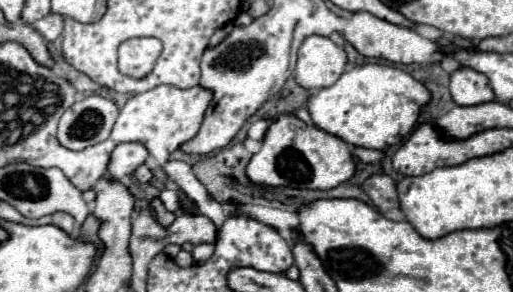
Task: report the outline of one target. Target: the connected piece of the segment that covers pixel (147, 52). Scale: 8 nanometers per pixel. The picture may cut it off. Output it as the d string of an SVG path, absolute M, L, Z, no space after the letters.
M153 37L127 39L119 47L119 71L133 79L147 75L147 59L157 59L161 55L161 43Z

